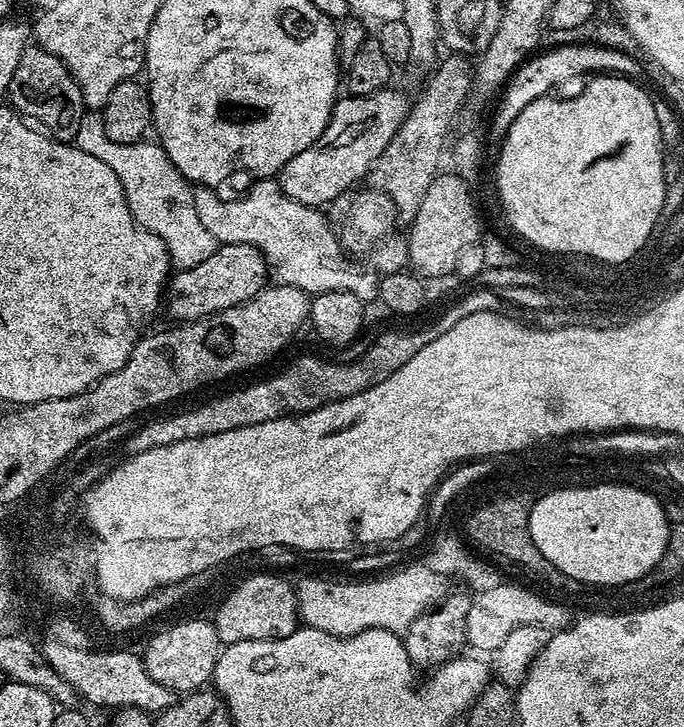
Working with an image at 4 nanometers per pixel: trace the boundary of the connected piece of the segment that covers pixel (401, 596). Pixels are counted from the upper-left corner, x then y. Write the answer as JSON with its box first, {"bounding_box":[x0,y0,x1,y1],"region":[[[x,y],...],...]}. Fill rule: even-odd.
{"bounding_box":[301,568,444,636],"region":[[[413,568],[412,571],[396,576],[396,579],[359,587],[320,584],[319,581],[313,581],[304,583],[301,599],[308,620],[319,624],[318,630],[323,632],[335,636],[353,636],[371,628],[384,628],[388,632],[400,634],[411,626],[416,616],[432,608],[428,602],[431,597],[441,599],[444,588],[437,583],[440,578],[432,576],[422,568]]]}

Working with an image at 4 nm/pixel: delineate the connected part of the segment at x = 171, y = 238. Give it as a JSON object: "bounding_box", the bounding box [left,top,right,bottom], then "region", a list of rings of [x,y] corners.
{"bounding_box":[76,111,217,269],"region":[[[85,111],[82,122],[78,122],[76,147],[86,154],[94,154],[101,162],[106,162],[114,174],[118,174],[118,182],[122,182],[122,190],[126,202],[132,211],[132,219],[141,228],[150,230],[162,242],[168,251],[168,259],[177,269],[198,266],[217,250],[216,239],[202,222],[198,222],[198,210],[194,210],[193,189],[184,175],[170,162],[159,143],[141,142],[139,144],[123,144],[110,142],[104,129],[104,118],[99,111]]]}

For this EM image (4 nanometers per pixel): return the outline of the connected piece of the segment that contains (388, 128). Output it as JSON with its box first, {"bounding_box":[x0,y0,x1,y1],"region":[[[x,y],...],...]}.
{"bounding_box":[278,86,410,208],"region":[[[389,86],[369,96],[345,95],[337,99],[323,134],[310,147],[302,150],[302,154],[294,154],[294,158],[290,158],[290,162],[280,169],[278,183],[282,191],[294,198],[294,202],[320,208],[324,204],[331,205],[344,191],[363,181],[373,171],[390,138],[394,138],[408,117],[410,100],[395,92],[394,88]]]}

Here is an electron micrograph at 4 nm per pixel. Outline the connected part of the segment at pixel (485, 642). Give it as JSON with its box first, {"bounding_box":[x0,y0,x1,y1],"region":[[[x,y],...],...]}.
{"bounding_box":[467,584,564,653],"region":[[[492,584],[487,593],[473,599],[467,616],[467,639],[480,652],[495,653],[509,634],[522,626],[542,626],[557,629],[564,623],[564,612],[556,604],[518,584]]]}

